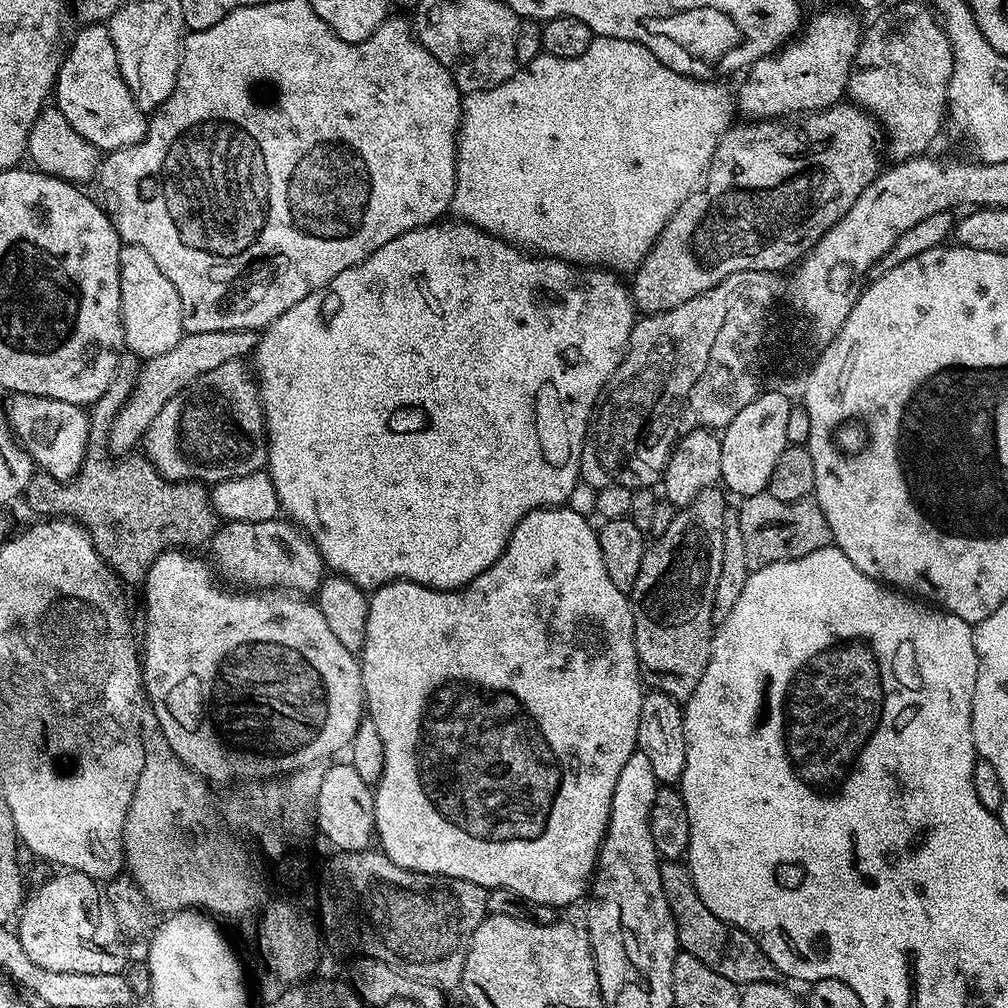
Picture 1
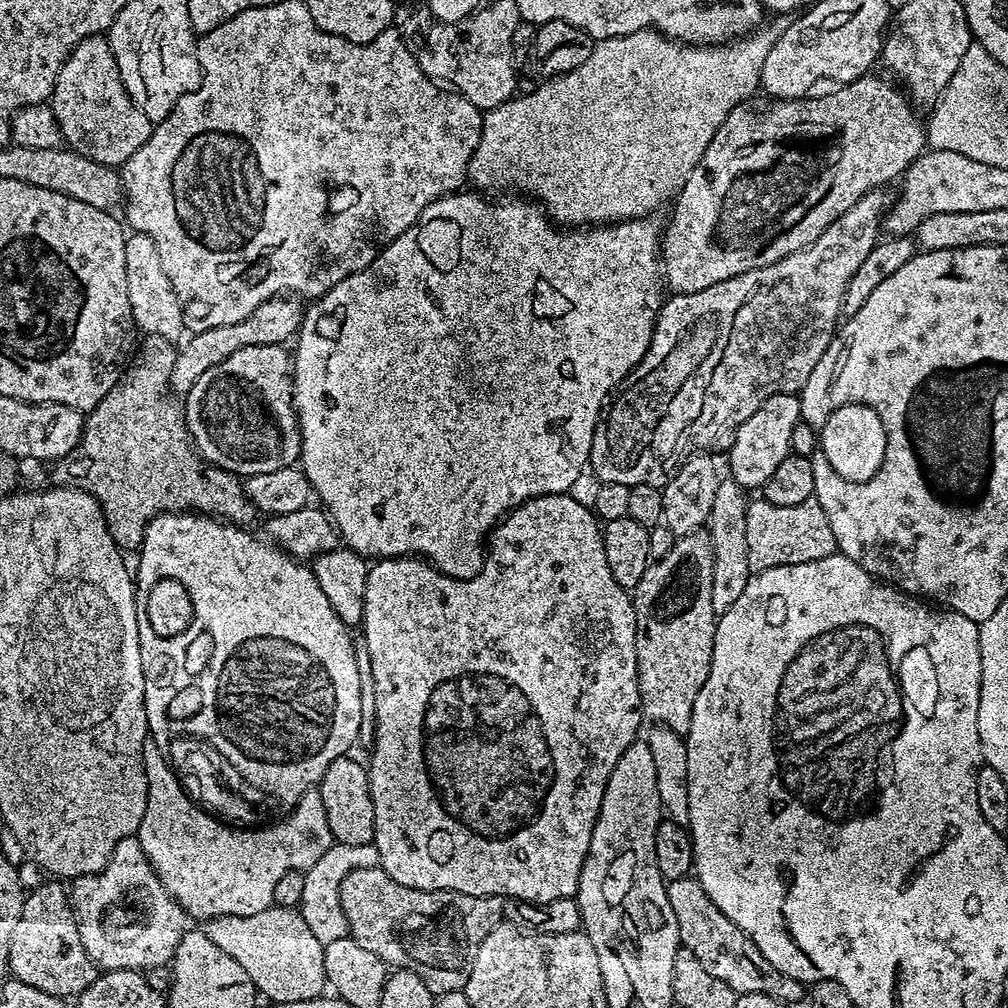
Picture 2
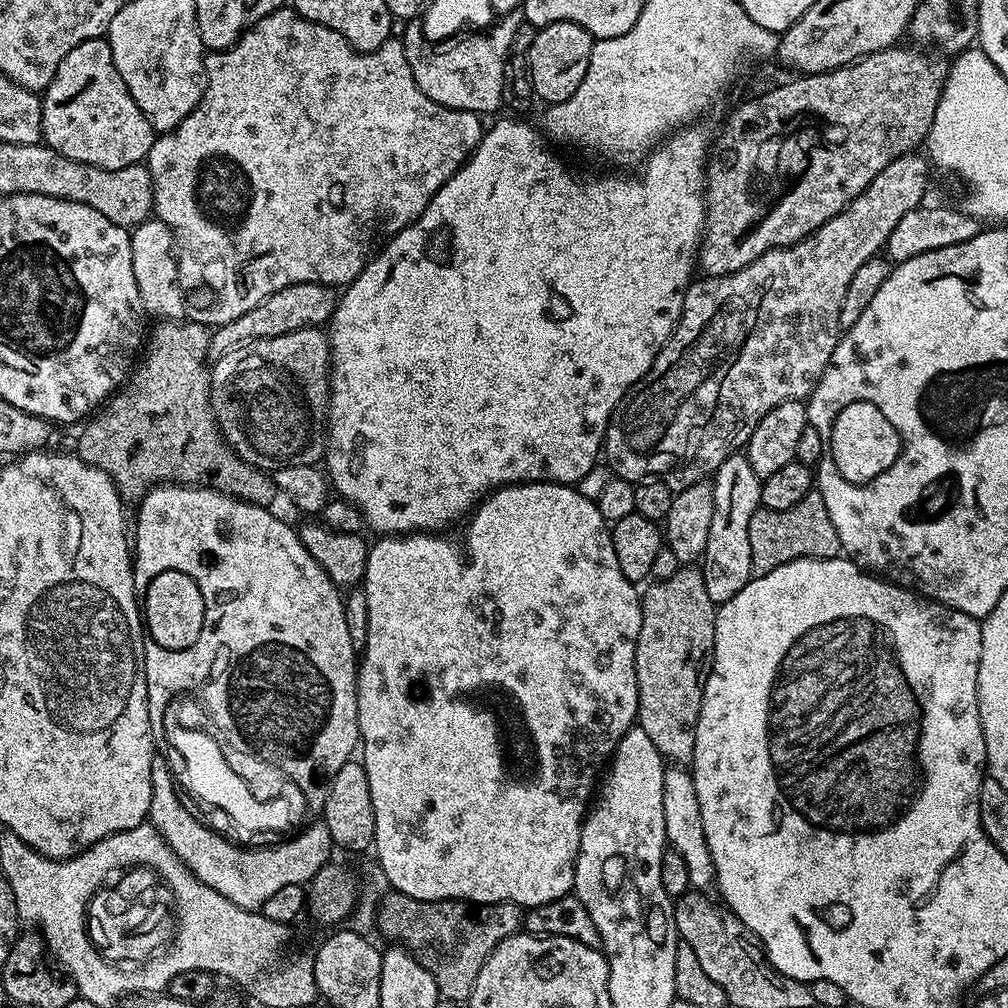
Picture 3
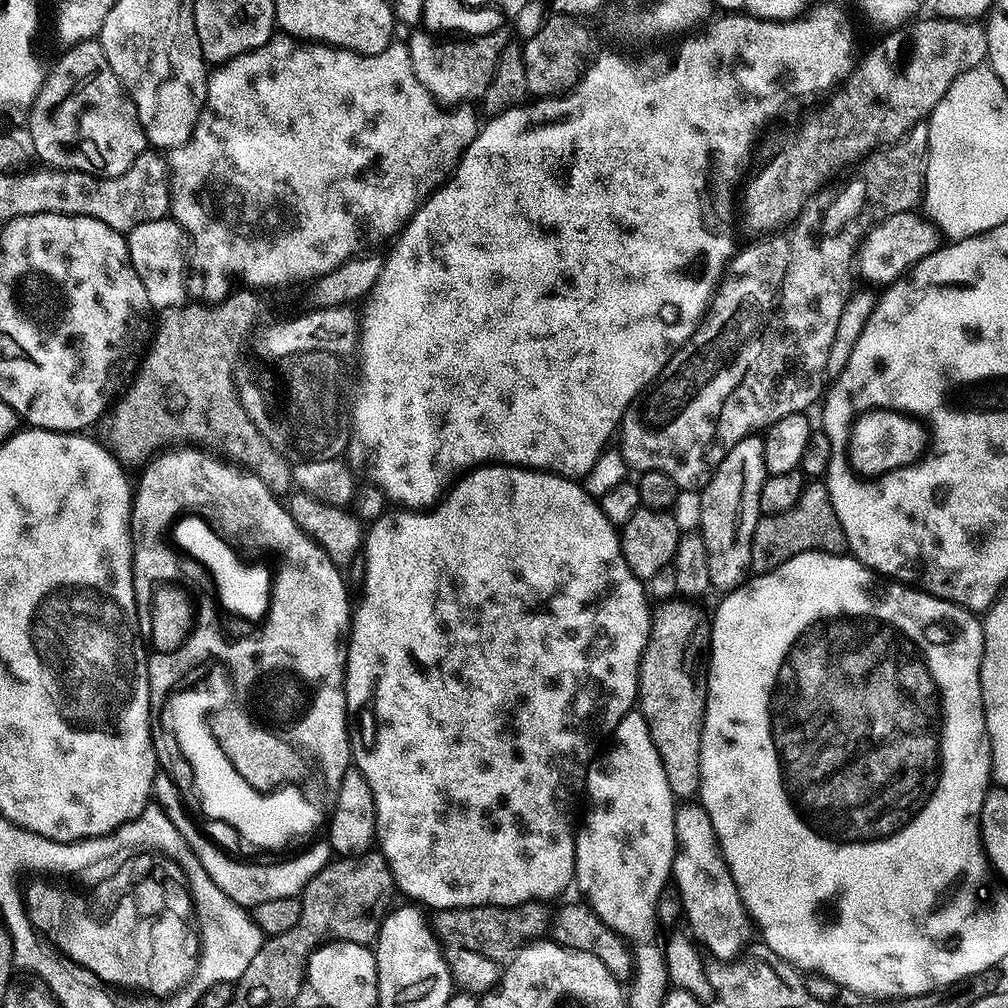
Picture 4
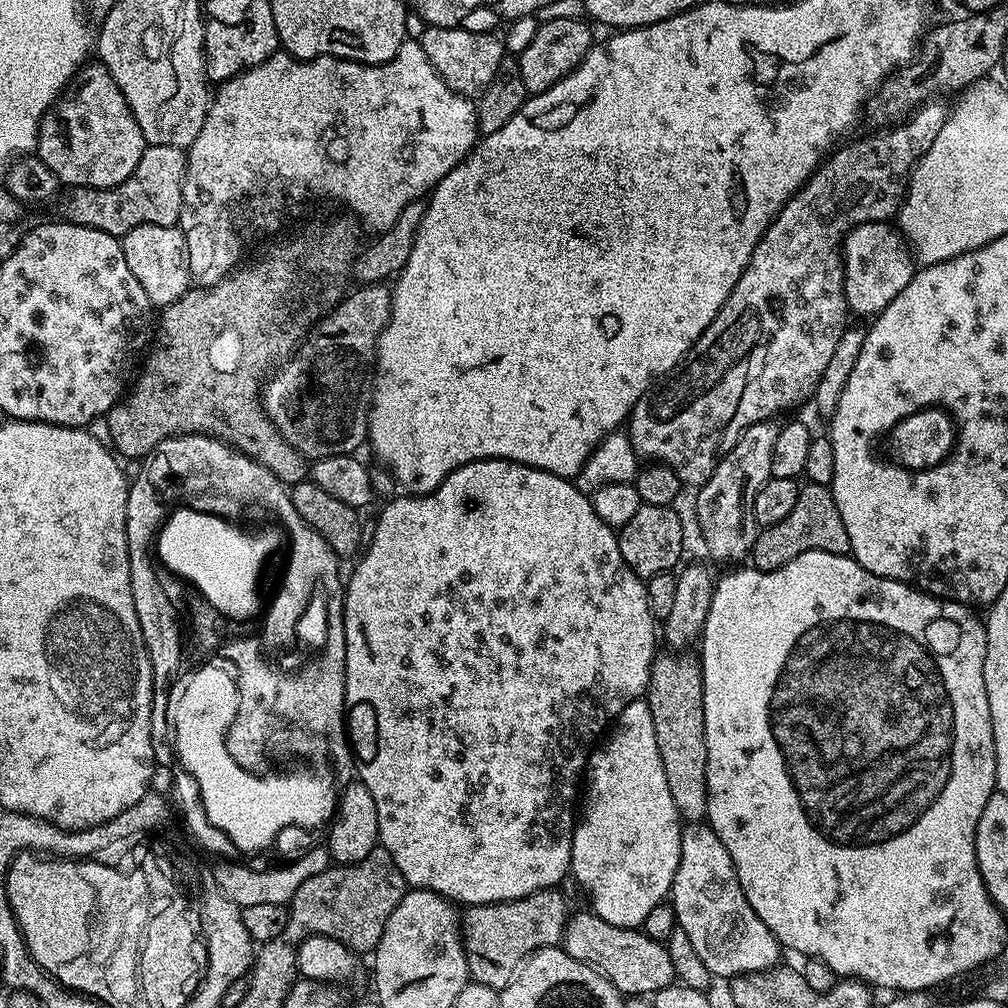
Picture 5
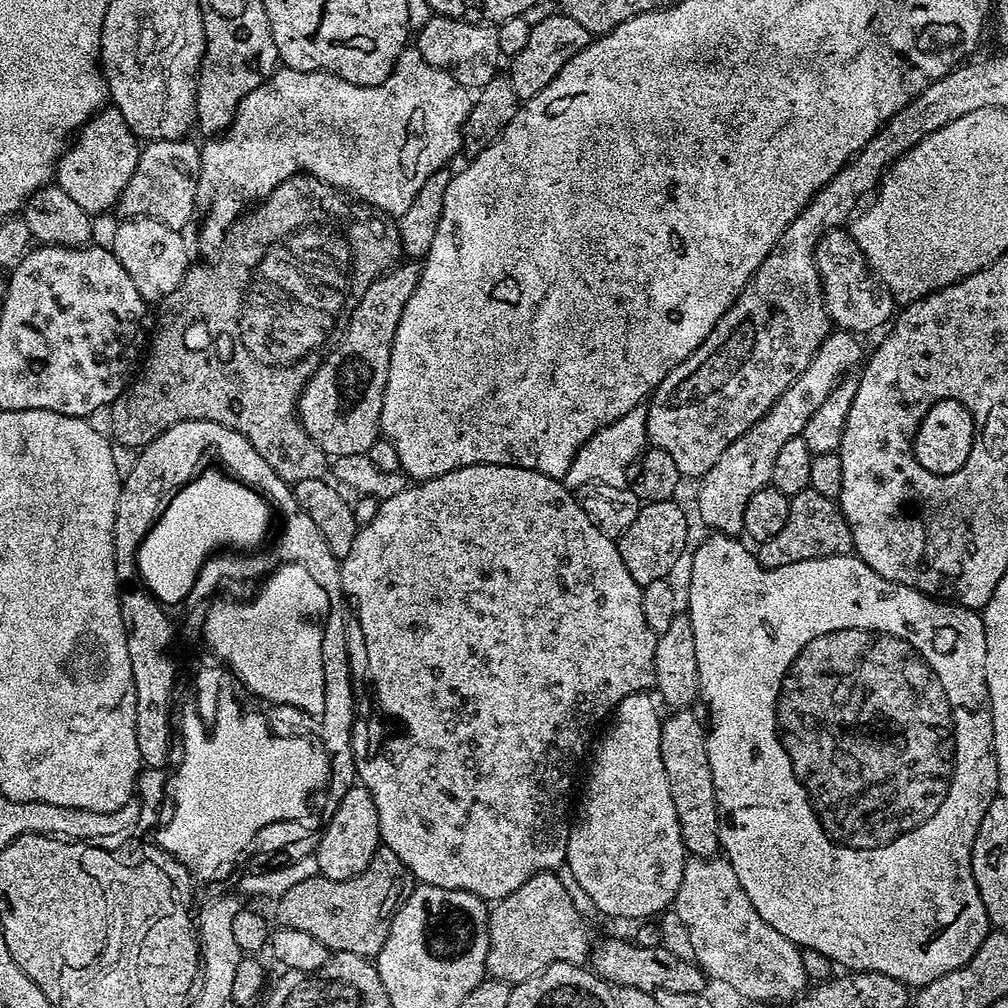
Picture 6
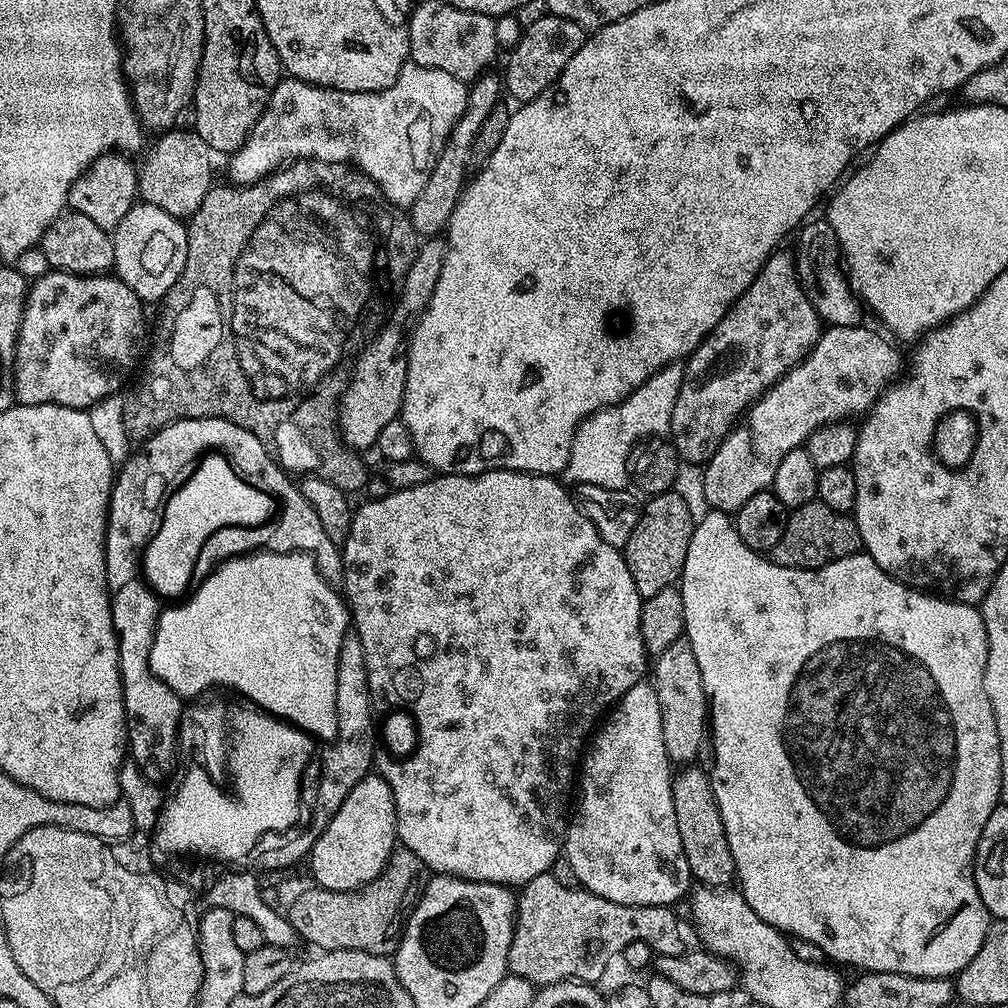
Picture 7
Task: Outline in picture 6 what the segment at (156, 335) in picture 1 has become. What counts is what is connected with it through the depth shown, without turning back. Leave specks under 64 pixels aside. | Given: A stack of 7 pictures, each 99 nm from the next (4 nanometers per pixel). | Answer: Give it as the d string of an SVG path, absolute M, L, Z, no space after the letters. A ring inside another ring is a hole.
M145 216L124 218L119 222L121 224L112 236L110 247L118 262L122 262L122 270L130 274L130 282L134 282L145 302L165 300L184 280L184 274L190 267L185 237L170 230L170 226L162 226L162 222Z

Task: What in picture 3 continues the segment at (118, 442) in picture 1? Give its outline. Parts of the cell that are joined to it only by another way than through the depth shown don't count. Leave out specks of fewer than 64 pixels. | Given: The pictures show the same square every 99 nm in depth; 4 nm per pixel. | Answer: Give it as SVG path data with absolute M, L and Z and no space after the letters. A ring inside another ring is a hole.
M298 282L270 294L254 310L242 314L242 318L234 318L234 322L219 325L211 333L208 345L208 359L215 362L221 360L231 348L237 344L245 344L248 340L258 338L278 338L282 334L290 334L294 330L324 326L329 323L336 309L338 292L335 287L314 282Z

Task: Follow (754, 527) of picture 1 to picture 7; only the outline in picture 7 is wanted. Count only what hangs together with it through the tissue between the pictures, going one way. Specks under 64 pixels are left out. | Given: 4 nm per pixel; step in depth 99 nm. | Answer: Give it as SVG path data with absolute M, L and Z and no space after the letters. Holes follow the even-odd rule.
M820 499L806 506L791 509L782 538L772 547L770 558L778 566L787 568L820 568L832 560L846 558L861 551L860 535L855 519L843 512L830 510Z

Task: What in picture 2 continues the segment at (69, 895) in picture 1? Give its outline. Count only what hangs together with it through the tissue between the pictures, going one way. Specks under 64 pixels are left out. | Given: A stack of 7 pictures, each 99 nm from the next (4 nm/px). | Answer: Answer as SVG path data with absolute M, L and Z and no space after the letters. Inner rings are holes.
M60 882L48 883L52 884L41 883L25 895L22 918L18 918L18 927L14 930L14 938L10 938L8 970L15 979L26 982L26 986L34 986L51 996L75 998L94 982L98 975L98 967L87 956L87 952L79 940L78 926L72 913L72 904L65 885L60 885L63 884Z

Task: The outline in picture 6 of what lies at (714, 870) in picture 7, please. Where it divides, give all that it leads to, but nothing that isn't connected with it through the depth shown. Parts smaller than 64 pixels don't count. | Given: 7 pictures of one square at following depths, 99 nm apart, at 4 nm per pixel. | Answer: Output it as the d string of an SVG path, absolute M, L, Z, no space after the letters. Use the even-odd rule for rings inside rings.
M691 707L673 711L672 716L665 715L660 726L660 749L662 750L662 766L666 766L666 778L670 782L670 798L674 798L674 814L678 814L678 826L682 834L685 853L693 857L715 857L721 851L720 819L716 809L716 791L714 778L710 774L710 758L708 757L708 737L703 719L696 720Z

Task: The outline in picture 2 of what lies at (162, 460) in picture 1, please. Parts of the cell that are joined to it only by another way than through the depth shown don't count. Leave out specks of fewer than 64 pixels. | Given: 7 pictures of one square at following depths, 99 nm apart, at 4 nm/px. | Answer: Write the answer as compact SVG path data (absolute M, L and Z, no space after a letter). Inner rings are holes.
M275 344L274 346L245 346L244 349L230 354L226 362L218 362L218 366L210 366L198 382L183 397L182 407L184 410L184 421L188 424L188 434L193 444L196 445L197 452L204 457L206 462L218 466L222 470L232 472L241 478L247 478L254 474L270 474L270 470L293 467L300 458L300 423L296 421L296 406L294 403L294 365L289 349Z

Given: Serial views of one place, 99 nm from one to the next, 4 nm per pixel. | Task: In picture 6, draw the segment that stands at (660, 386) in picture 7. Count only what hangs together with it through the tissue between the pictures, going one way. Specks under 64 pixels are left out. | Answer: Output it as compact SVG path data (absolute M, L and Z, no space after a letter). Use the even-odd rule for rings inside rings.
M643 407L635 408L630 410L630 414L622 414L622 418L595 432L578 450L570 470L562 481L564 487L575 490L590 482L606 482L606 486L627 485L630 480L630 469L643 456L645 448L649 447L647 417L647 411Z

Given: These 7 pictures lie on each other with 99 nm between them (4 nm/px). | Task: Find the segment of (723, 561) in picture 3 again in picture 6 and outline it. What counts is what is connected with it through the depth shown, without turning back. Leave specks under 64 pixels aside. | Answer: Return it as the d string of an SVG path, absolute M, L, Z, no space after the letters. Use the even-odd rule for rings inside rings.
M829 332L814 354L810 366L806 366L806 370L794 378L794 382L782 393L778 402L774 402L771 410L761 420L754 422L746 434L722 450L722 458L718 458L718 462L714 462L714 466L710 466L710 470L699 481L700 493L696 496L700 520L708 530L735 537L743 533L742 514L746 514L746 502L750 502L750 497L758 490L769 487L774 458L778 458L784 443L803 433L806 422L810 422L810 414L814 414L814 410L818 410L818 406L830 398L845 373L861 363L860 344L856 340L859 339L851 332Z

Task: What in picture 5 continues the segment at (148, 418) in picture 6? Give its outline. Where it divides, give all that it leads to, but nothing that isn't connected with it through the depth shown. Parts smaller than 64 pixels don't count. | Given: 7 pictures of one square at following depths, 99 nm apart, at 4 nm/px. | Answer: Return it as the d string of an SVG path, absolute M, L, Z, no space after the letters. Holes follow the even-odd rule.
M332 220L329 224L316 224L297 236L288 236L281 244L270 245L264 256L223 276L217 284L189 287L182 298L165 306L158 316L154 347L147 353L148 361L147 356L143 361L144 373L135 377L136 385L134 380L108 412L111 447L121 457L143 458L171 436L213 436L266 466L285 486L305 479L310 472L309 461L278 434L274 422L264 413L262 381L266 373L275 369L281 358L291 356L314 325L344 299L352 261L358 252L357 225L353 224L348 220Z

